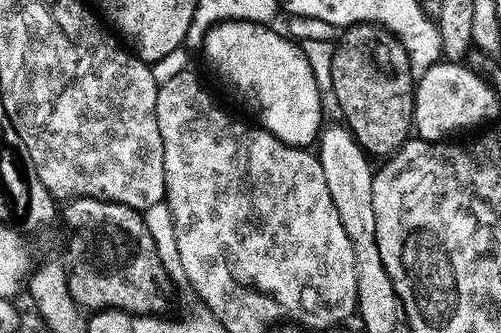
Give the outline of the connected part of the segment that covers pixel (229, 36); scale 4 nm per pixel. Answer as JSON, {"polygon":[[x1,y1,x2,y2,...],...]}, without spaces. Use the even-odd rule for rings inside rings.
{"polygon":[[223,21,212,26,204,35,201,55,211,64,219,81,244,105,255,112,254,120,267,132,272,133,281,143,298,149,307,149,316,144,321,133,323,105,319,102,320,85,315,78,315,70,310,66,302,44,291,37,278,33,270,24,251,21]]}

